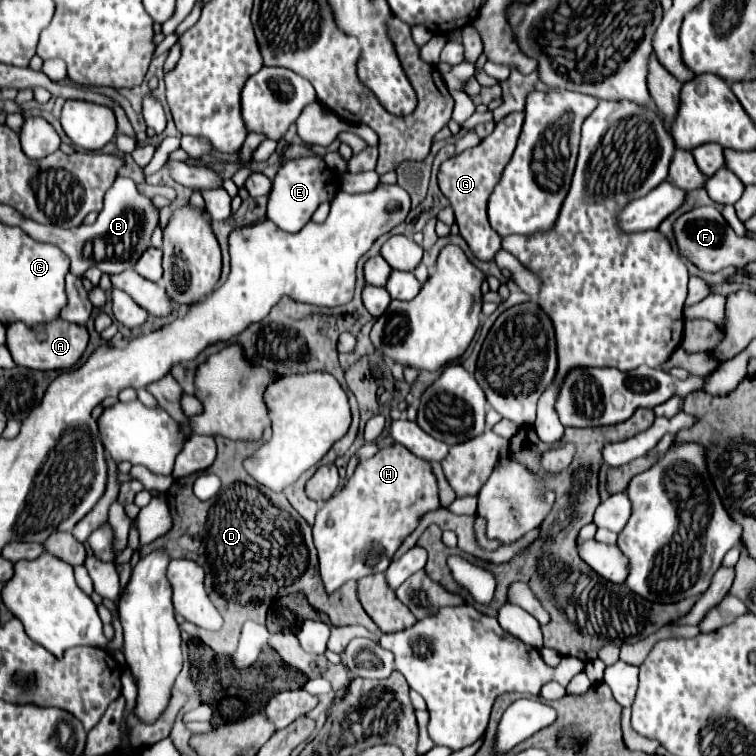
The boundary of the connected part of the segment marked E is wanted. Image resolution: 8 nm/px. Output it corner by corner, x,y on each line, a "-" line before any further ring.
302,157
302,159
290,159
286,161
274,183
272,191
268,195
268,211
266,217
282,231
286,233
298,233
312,217
312,213
318,209
322,201
330,201
330,193
326,189
326,183
332,183
332,197
334,197
334,185
338,191
338,179
332,175
332,171
326,167
322,157

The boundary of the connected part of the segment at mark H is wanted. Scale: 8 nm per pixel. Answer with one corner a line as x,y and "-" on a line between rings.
402,445
386,447
386,449
380,449
372,459
360,461
350,481
318,511
318,517
314,523
314,545
318,549
320,575
322,575
326,593
338,591
350,579
358,581
366,575
386,571
400,543
416,529
418,519
438,508
440,508
438,485
430,465
414,457
406,447

